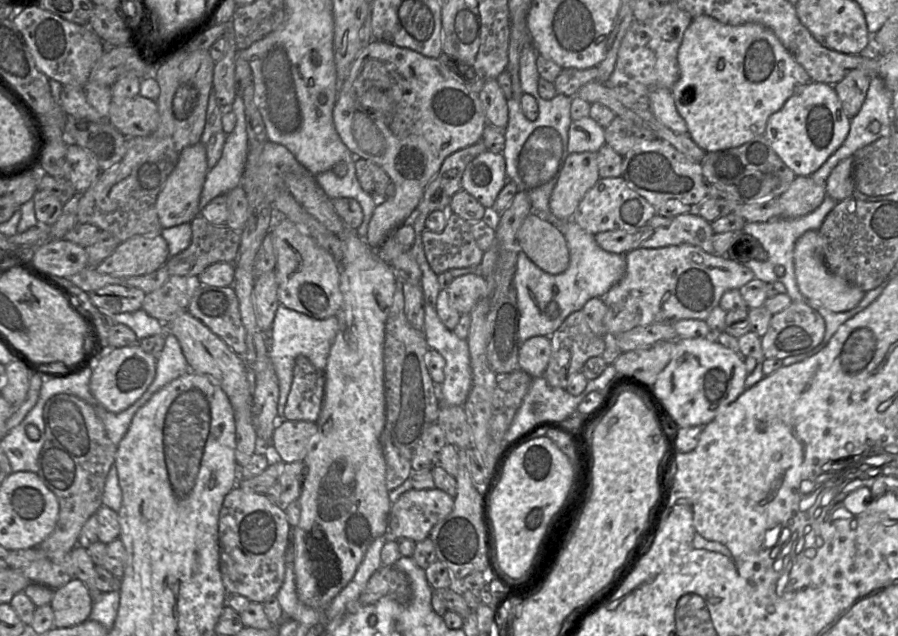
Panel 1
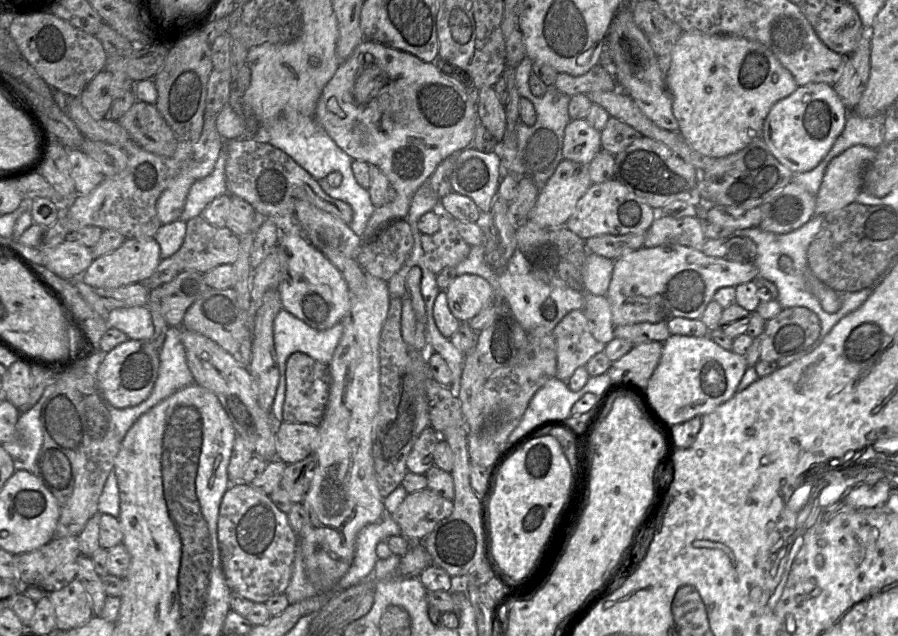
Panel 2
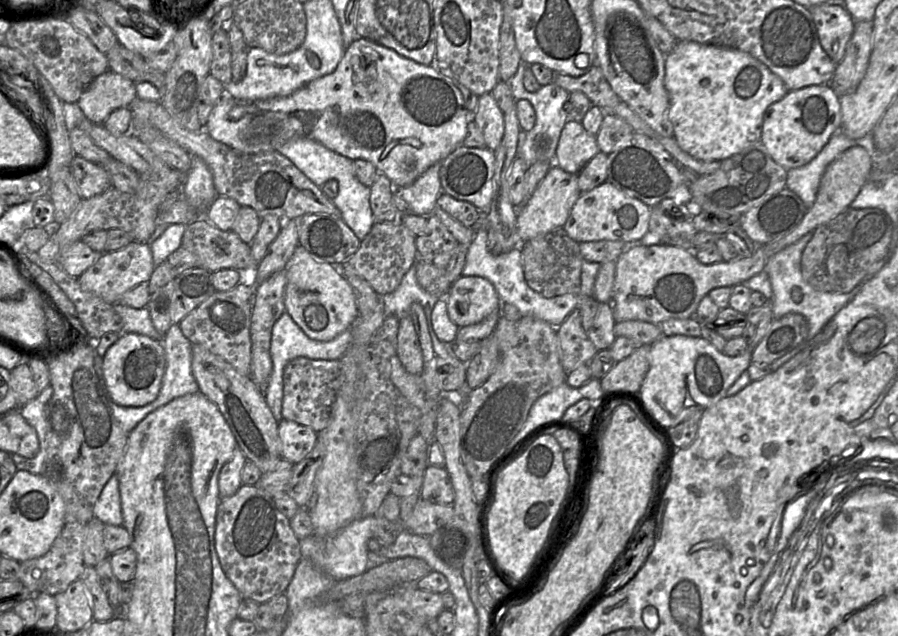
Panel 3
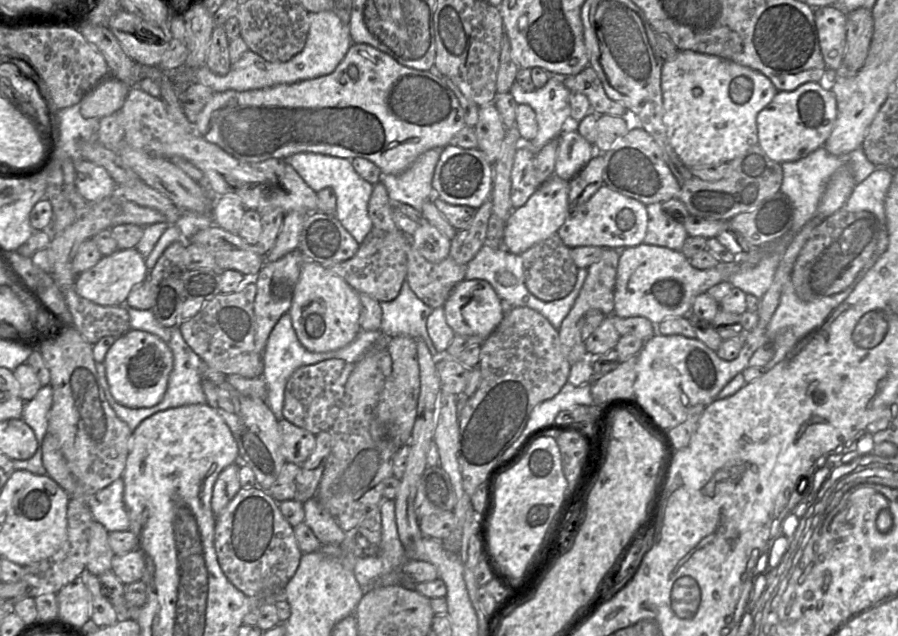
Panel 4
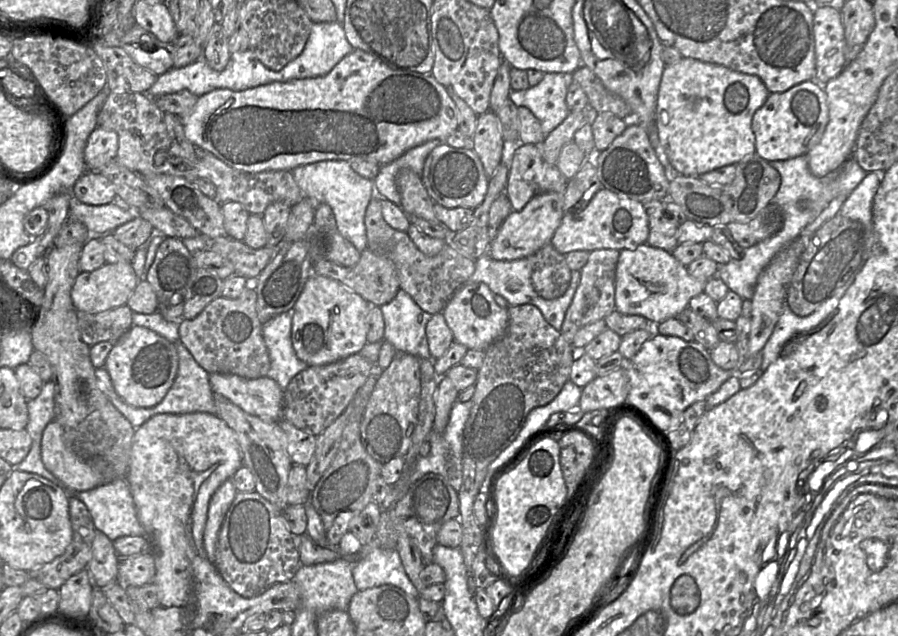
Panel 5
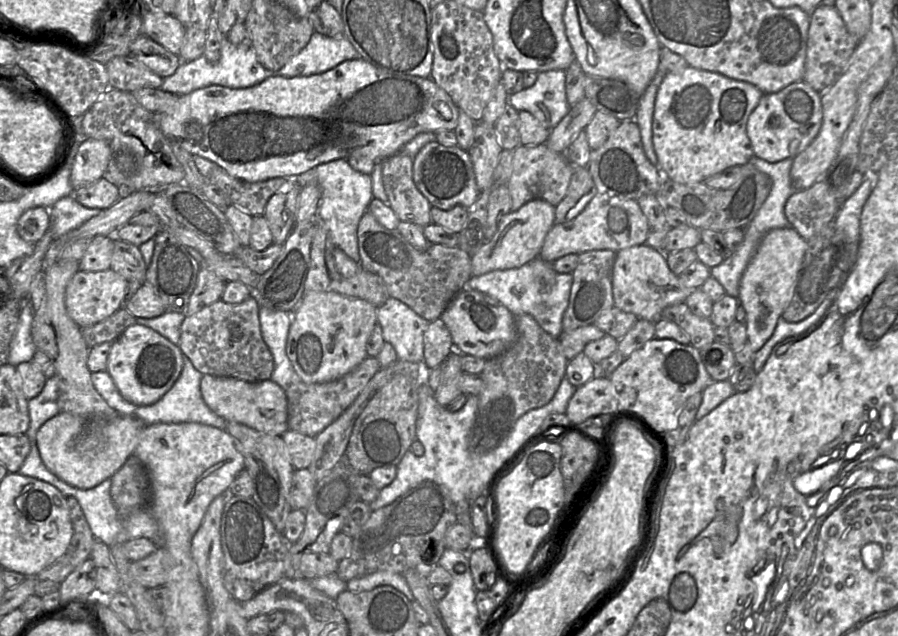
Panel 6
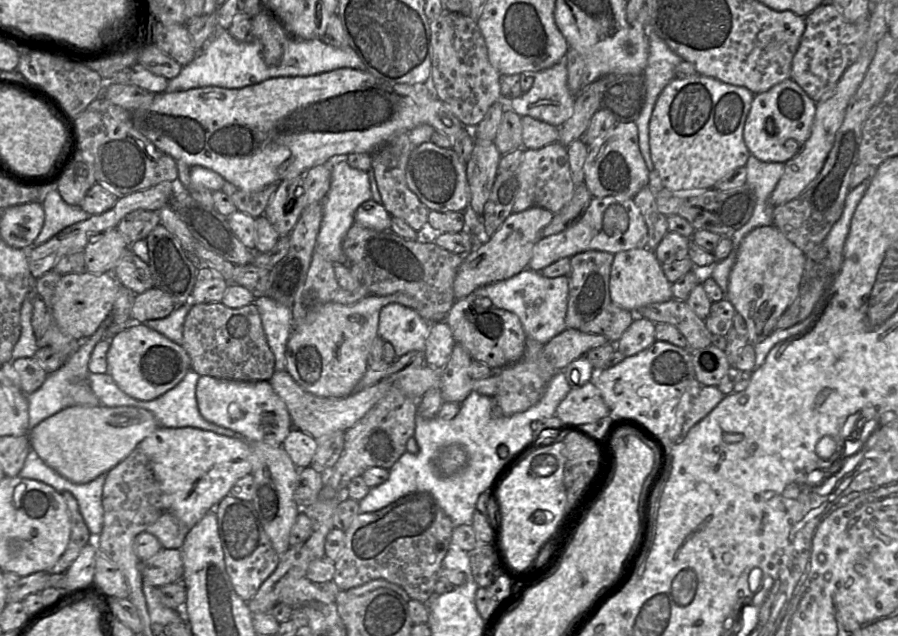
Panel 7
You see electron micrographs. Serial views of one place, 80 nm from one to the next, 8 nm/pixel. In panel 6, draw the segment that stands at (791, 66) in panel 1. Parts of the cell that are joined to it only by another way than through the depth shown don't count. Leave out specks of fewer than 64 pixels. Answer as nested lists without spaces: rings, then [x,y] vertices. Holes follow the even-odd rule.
[[[690,66],[680,73],[667,72],[657,91],[652,122],[653,148],[660,171],[676,183],[691,184],[703,182],[727,168],[747,164],[754,153],[746,126],[762,96],[763,93],[754,85],[718,73]]]

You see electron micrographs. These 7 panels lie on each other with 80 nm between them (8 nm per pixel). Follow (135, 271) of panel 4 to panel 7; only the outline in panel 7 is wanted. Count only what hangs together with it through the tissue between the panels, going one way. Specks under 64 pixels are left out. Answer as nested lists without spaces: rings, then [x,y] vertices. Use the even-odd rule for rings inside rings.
[[[84,271],[62,275],[53,296],[52,308],[52,317],[59,329],[76,340],[92,335],[112,310],[119,284],[112,272],[93,274]]]

